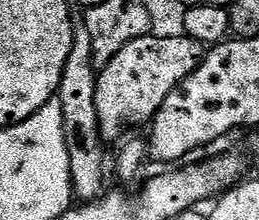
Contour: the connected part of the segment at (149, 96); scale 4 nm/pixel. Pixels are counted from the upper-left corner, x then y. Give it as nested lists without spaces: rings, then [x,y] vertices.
[[[149,34],[129,41],[97,75],[97,117],[104,140],[122,140],[130,127],[150,124],[157,109],[165,105],[165,97],[197,69],[204,54],[203,44],[193,41],[187,34],[172,38]]]

